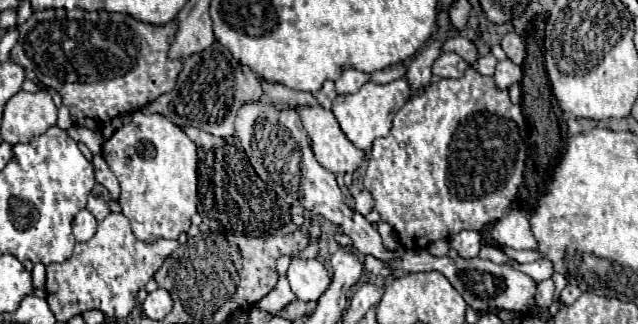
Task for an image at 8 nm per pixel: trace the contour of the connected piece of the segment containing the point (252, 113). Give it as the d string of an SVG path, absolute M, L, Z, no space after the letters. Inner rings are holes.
M249 101L239 109L239 113L235 117L235 135L239 137L239 141L245 149L245 155L249 157L249 163L253 165L253 169L257 171L261 181L267 183L267 187L271 191L275 191L277 197L285 199L289 205L301 205L307 211L315 211L315 215L321 215L321 217L337 223L343 233L351 238L353 247L363 255L373 255L381 261L389 261L389 257L393 257L393 253L401 253L401 247L397 251L387 251L381 243L379 233L373 229L373 225L364 216L353 212L345 204L343 193L335 181L335 175L317 163L317 159L311 151L311 139L295 109L277 109L275 105L269 105L263 101ZM261 117L269 119L279 129L279 135L271 141L271 147L263 147L263 135L257 135L257 127L253 127L255 121Z

